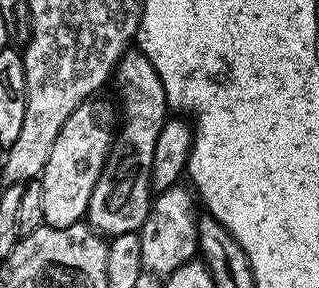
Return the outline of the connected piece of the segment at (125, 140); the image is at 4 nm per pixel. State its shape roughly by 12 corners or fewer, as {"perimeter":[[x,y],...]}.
{"perimeter":[[118,59],[125,122],[91,191],[87,224],[137,233],[155,196],[155,143],[171,116],[159,71]]}

